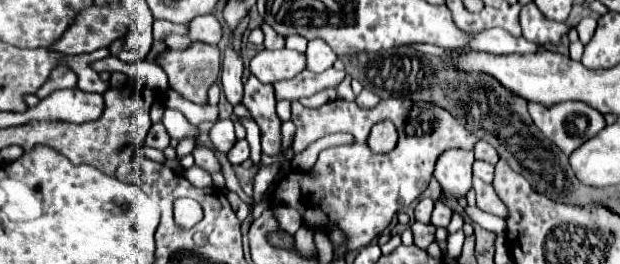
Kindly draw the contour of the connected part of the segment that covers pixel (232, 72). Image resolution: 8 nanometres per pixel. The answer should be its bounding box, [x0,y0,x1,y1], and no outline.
[220,36,244,106]

